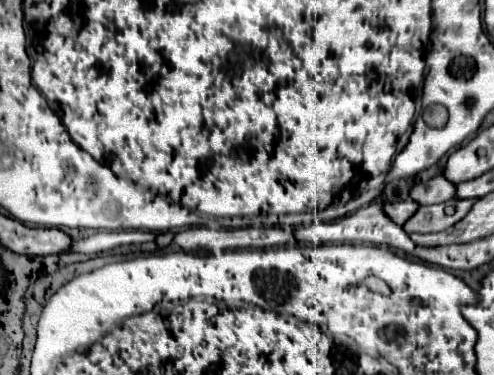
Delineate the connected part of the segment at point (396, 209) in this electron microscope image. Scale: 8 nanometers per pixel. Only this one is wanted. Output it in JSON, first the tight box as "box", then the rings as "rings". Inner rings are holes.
{"box":[384,198,420,226],"rings":[[[412,198],[402,200],[402,202],[386,202],[386,206],[384,206],[386,214],[388,214],[396,224],[400,224],[400,226],[402,226],[418,208],[420,208],[420,204],[414,202]]]}

